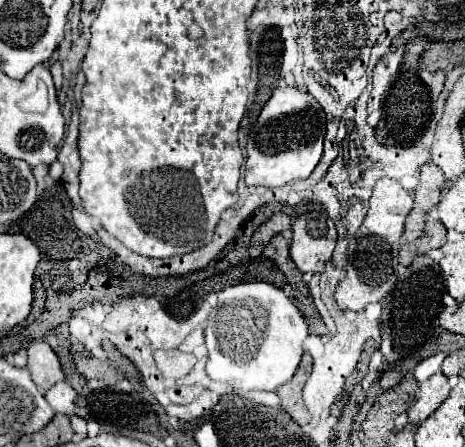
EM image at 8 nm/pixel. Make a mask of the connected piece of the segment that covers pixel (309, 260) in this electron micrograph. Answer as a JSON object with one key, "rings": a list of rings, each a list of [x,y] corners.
{"rings":[[[310,211],[310,213],[300,215],[292,223],[292,231],[294,231],[294,237],[292,237],[292,243],[290,243],[290,257],[296,263],[296,267],[302,273],[308,273],[308,271],[310,273],[322,273],[332,251],[334,251],[336,237],[338,237],[334,221],[324,211]]]}

